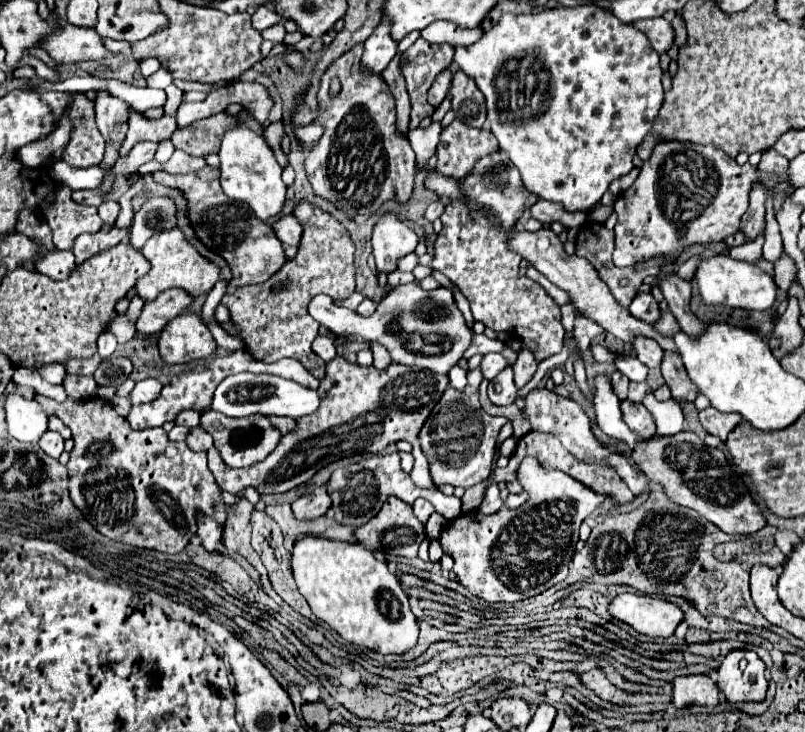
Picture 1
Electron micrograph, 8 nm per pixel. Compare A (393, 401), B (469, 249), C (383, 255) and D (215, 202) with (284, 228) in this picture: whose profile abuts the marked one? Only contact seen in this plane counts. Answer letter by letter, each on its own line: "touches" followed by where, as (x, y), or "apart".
A: apart
B: apart
C: apart
D: touches (275, 235)

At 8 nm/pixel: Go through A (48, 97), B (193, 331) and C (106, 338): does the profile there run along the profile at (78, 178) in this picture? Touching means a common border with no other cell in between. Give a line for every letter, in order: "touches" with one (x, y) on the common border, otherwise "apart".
A: touches (77, 166)
B: apart
C: apart

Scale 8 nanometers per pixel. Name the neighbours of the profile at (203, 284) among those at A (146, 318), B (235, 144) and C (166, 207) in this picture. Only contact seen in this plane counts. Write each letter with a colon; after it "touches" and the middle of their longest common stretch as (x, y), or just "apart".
A: touches (170, 288)
B: apart
C: touches (156, 234)

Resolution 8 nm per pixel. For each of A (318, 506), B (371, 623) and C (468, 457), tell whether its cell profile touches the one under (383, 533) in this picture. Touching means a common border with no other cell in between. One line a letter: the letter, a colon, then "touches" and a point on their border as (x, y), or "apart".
A: apart
B: touches (366, 547)
C: apart

